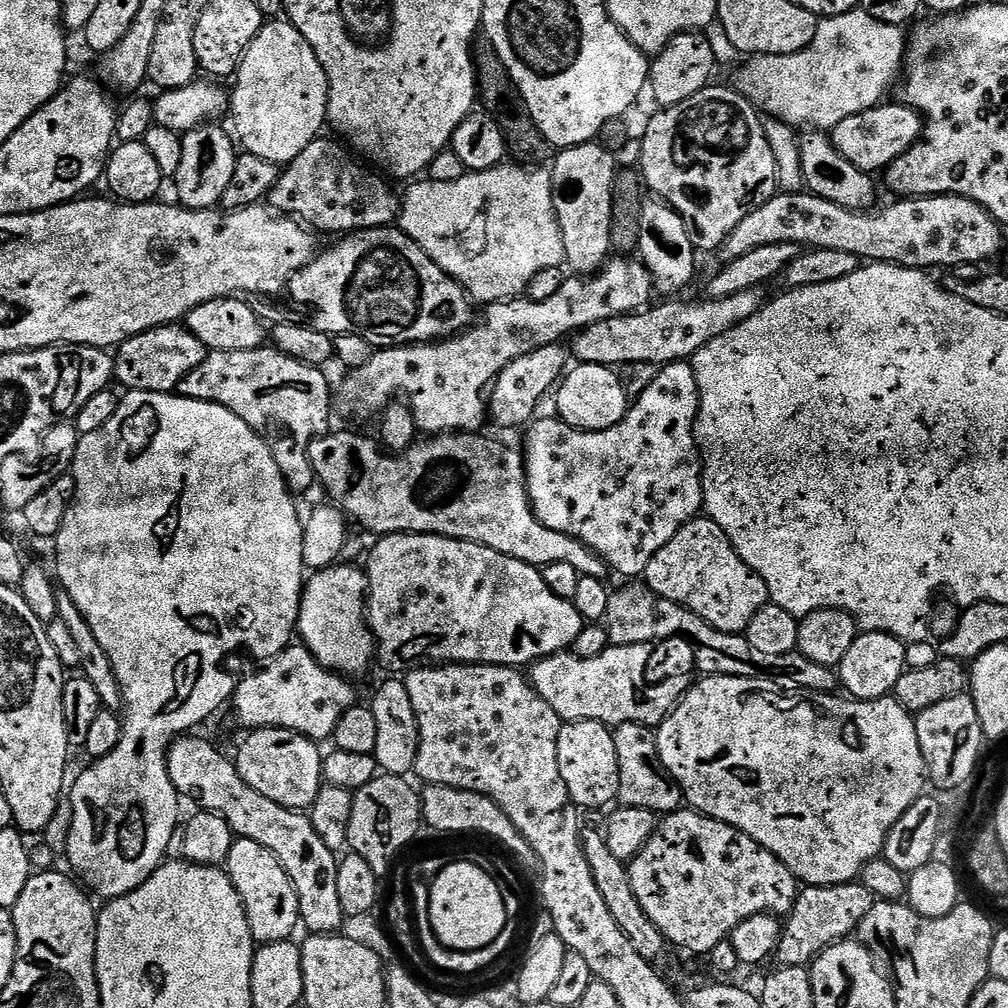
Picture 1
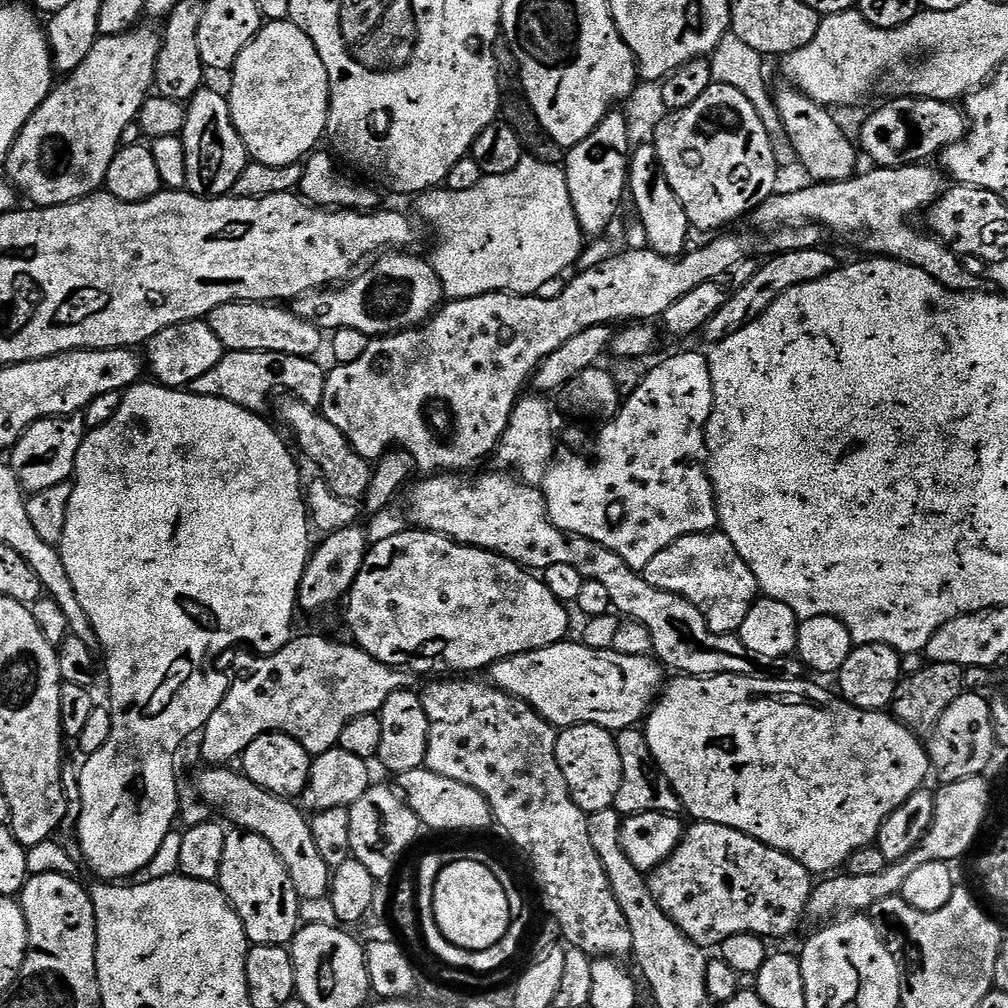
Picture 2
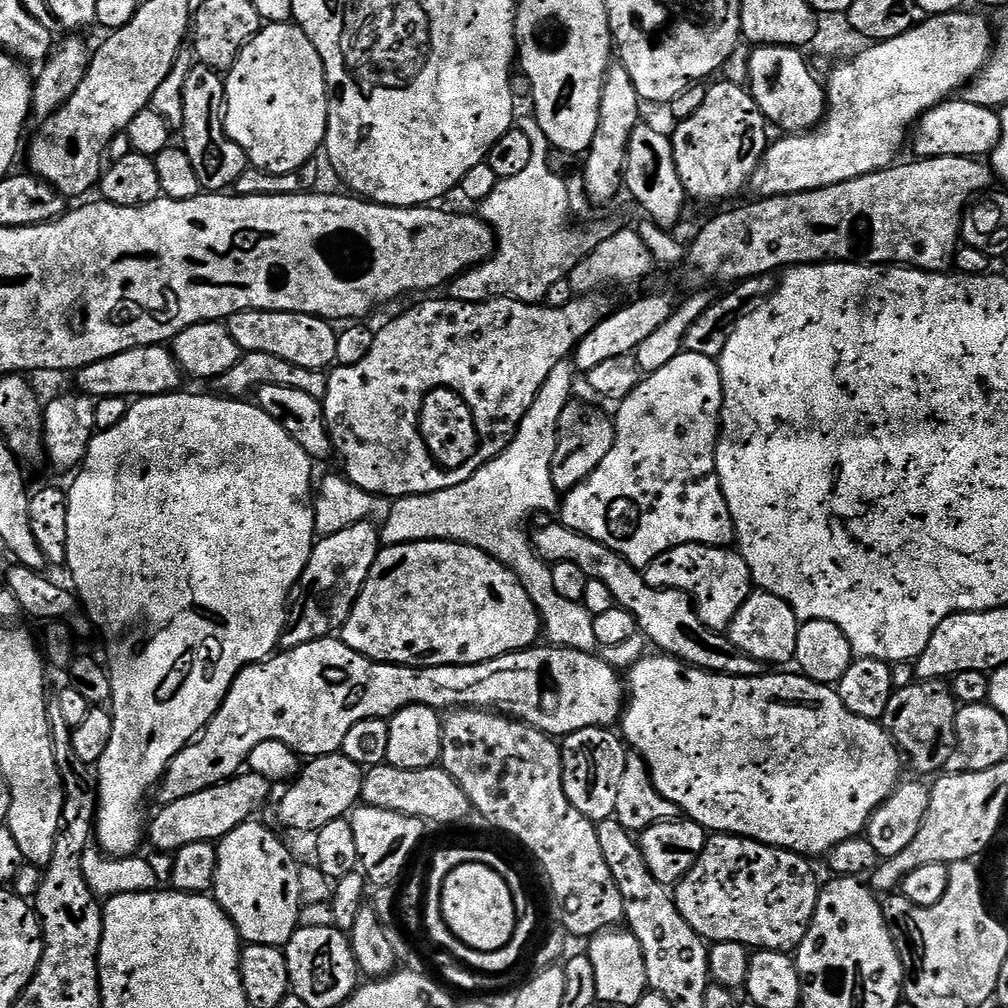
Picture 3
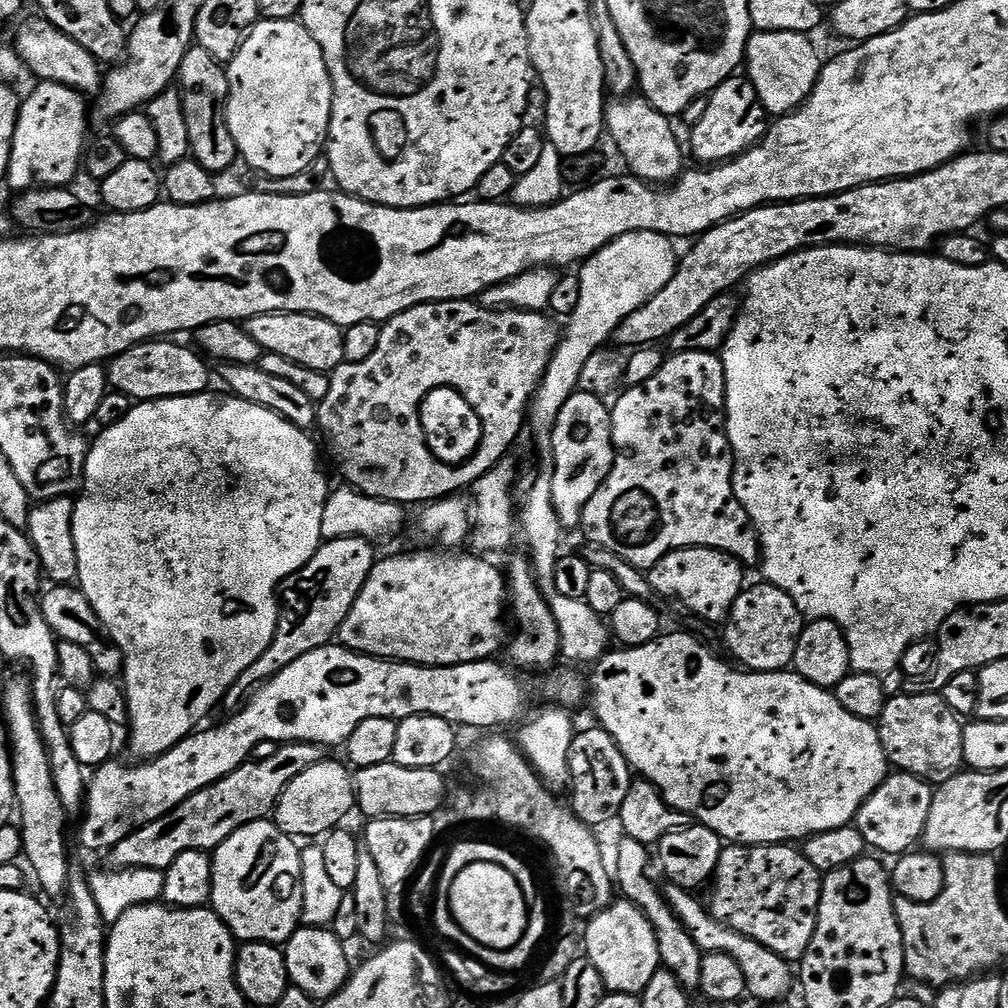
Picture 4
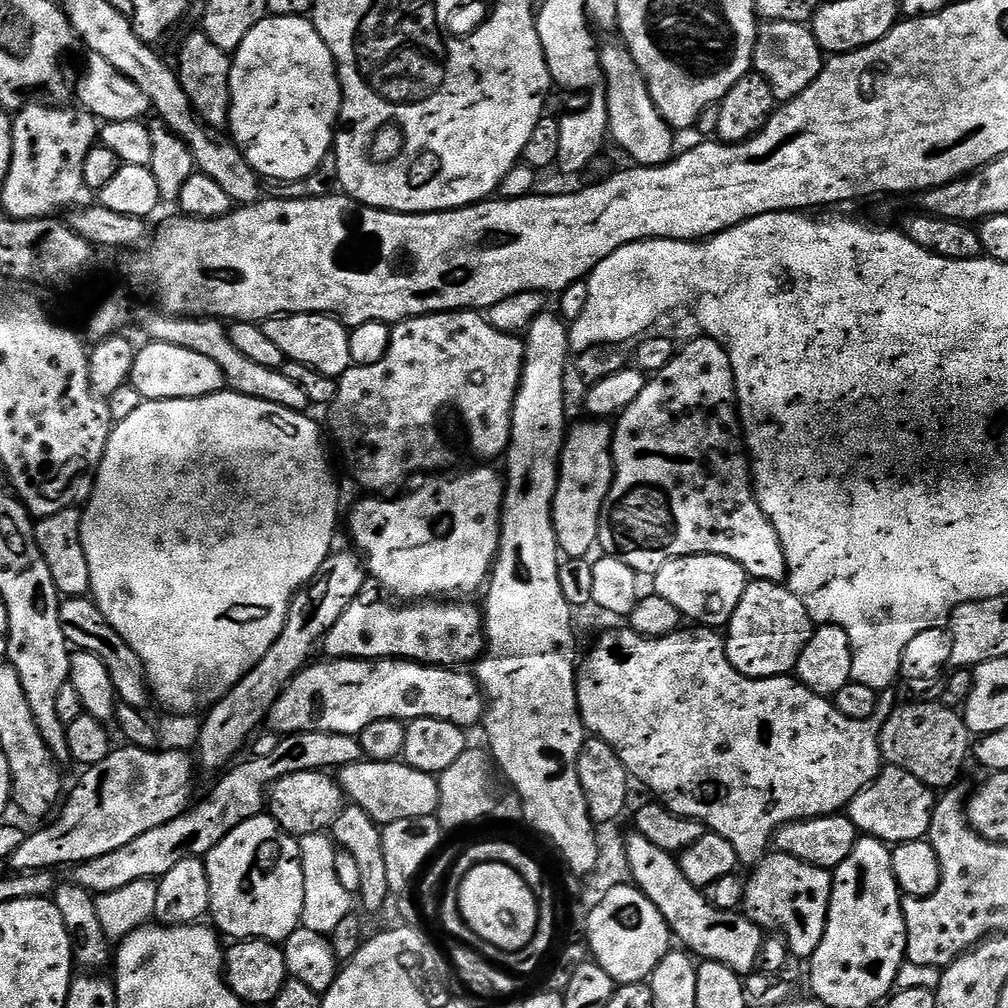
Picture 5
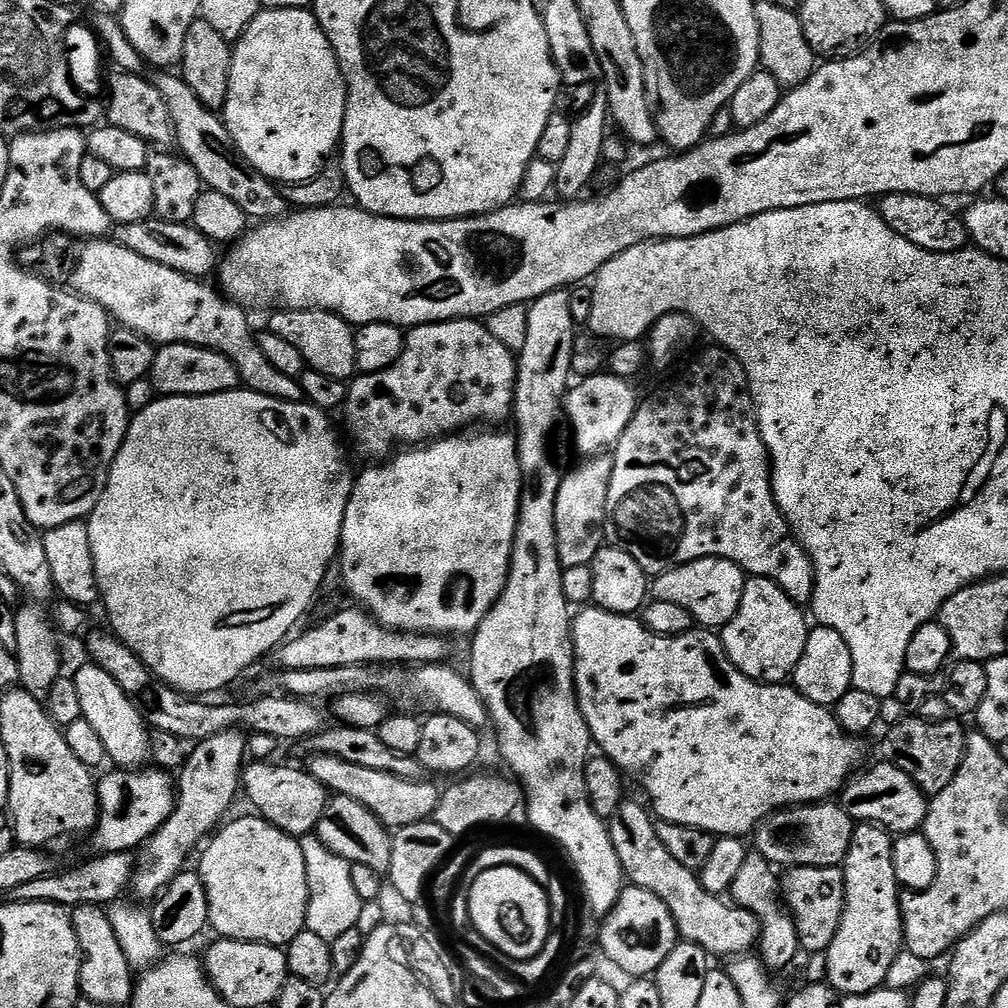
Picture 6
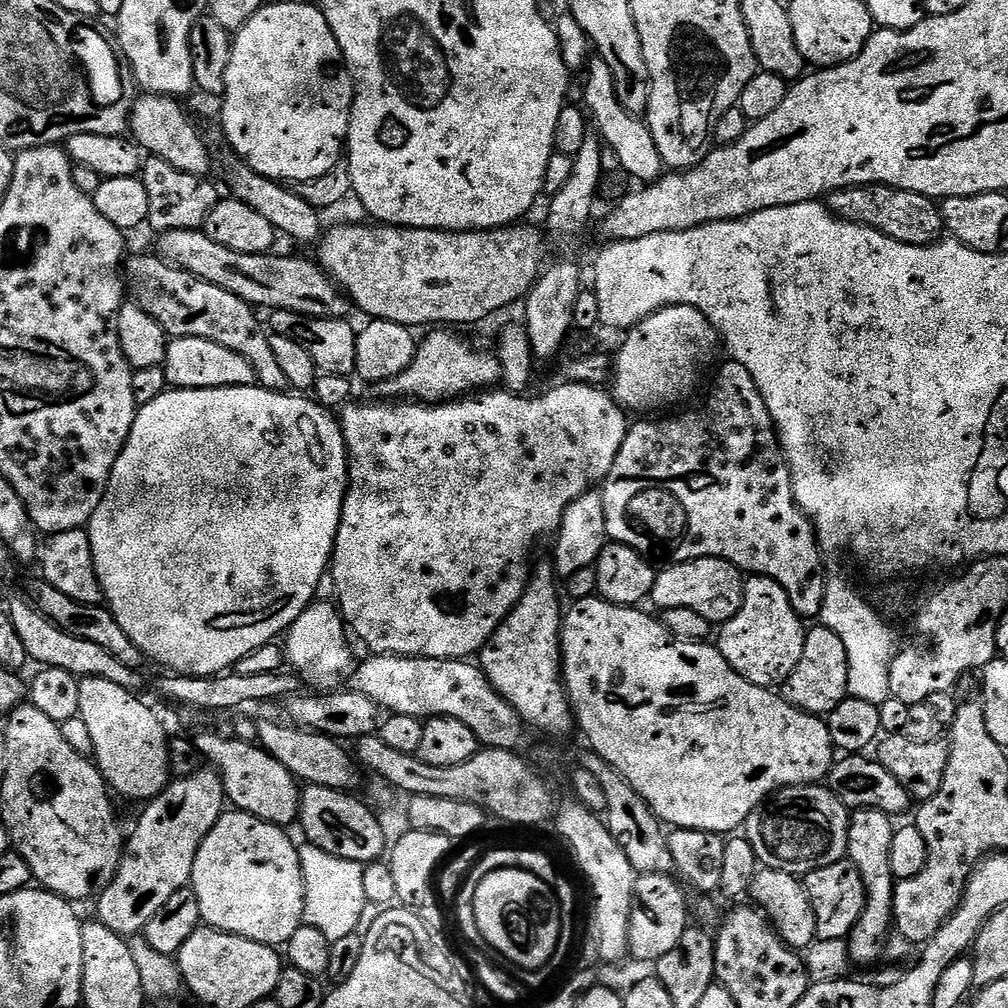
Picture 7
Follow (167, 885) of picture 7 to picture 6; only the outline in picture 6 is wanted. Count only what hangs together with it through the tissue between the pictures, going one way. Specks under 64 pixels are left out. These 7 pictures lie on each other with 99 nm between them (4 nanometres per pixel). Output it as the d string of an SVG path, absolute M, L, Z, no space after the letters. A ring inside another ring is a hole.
M233 730L214 734L212 738L199 741L193 748L196 749L193 752L191 749L185 755L184 767L179 769L178 779L174 784L176 804L172 807L168 821L146 841L139 853L141 856L135 857L130 888L133 893L136 891L137 901L155 901L166 885L179 872L185 871L187 864L184 863L187 862L188 855L196 847L199 849L206 838L217 831L218 825L229 815L227 812L236 800L236 792L238 796L241 791L242 769L248 750L248 742L243 731Z

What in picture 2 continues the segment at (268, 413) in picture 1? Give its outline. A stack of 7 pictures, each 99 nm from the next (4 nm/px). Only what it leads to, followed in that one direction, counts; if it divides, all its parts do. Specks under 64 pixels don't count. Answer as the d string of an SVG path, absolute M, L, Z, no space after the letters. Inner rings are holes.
M225 351L222 362L214 366L202 378L194 378L190 390L195 396L218 396L252 412L263 413L268 399L281 388L303 404L318 406L324 393L325 369L316 365L315 359L307 356L287 356L281 352L229 352Z

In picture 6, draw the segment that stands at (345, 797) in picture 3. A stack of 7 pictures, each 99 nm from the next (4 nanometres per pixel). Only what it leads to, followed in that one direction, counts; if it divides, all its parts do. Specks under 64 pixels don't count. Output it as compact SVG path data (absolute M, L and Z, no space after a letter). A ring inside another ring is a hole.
M248 762L242 769L242 792L248 795L253 804L255 815L268 824L273 824L288 836L301 838L308 833L315 833L316 822L330 793L303 767L283 768L277 762Z

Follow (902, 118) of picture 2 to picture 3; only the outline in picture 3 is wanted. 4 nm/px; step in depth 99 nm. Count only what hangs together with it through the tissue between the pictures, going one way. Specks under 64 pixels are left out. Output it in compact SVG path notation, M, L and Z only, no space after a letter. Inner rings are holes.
M949 98L935 104L920 117L914 128L916 153L920 158L929 156L987 157L1000 142L1000 114L995 108L978 106L966 98Z

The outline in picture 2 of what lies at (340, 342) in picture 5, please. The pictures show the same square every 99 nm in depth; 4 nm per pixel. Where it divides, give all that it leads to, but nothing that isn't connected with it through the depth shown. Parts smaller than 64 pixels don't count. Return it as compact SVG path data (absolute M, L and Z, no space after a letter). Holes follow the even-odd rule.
M235 300L229 304L218 306L206 318L210 330L214 332L218 342L229 352L281 352L287 356L315 357L320 348L321 329L317 328L311 319L303 320L292 312L287 312L287 307L277 306L272 302L249 302L247 300Z

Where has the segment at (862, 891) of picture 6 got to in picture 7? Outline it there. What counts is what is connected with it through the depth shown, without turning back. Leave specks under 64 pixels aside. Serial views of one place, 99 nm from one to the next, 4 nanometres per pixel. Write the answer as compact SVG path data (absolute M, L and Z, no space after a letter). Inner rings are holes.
M861 808L851 813L848 822L848 854L847 859L856 867L858 874L862 874L868 901L862 910L862 918L854 926L851 936L846 943L850 953L850 960L853 965L872 964L876 956L886 952L884 939L888 936L888 928L893 927L892 923L892 889L894 881L890 870L890 842L894 842L893 817L887 816L873 808Z

